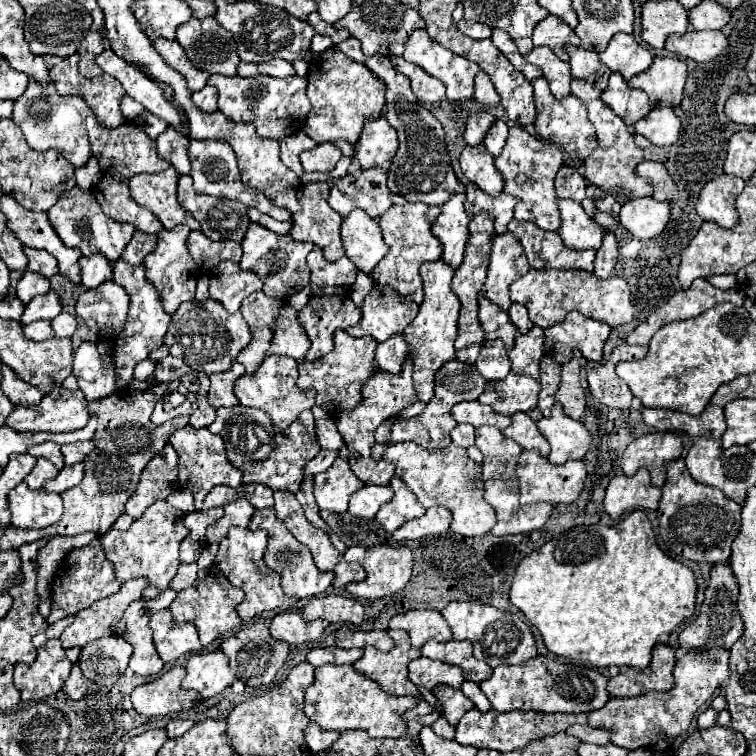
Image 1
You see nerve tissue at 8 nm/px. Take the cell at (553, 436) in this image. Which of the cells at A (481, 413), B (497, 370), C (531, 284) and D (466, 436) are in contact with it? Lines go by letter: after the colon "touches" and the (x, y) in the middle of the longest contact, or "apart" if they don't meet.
A: apart
B: apart
C: apart
D: apart

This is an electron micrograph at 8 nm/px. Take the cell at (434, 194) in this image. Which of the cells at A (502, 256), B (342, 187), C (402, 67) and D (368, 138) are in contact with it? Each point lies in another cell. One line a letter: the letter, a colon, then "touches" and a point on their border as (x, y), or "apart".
A: apart
B: touches (386, 182)
C: touches (409, 81)
D: touches (396, 135)

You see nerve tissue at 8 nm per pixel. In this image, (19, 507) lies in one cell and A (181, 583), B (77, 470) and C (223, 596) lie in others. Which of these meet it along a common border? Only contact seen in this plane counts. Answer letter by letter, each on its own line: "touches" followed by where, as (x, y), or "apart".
A: apart
B: touches (51, 492)
C: apart

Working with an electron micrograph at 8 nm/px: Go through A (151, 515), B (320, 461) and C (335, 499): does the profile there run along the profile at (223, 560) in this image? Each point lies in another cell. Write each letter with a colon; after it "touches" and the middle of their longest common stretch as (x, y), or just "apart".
A: apart
B: apart
C: apart

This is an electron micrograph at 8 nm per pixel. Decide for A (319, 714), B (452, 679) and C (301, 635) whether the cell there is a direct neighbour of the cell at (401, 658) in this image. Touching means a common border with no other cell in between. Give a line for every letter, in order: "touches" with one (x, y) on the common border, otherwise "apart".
A: touches (380, 685)
B: touches (408, 671)
C: apart

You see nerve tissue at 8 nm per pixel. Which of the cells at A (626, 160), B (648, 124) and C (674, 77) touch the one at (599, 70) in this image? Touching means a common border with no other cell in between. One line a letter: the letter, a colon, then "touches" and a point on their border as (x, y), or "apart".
A: touches (587, 82)
B: apart
C: apart

